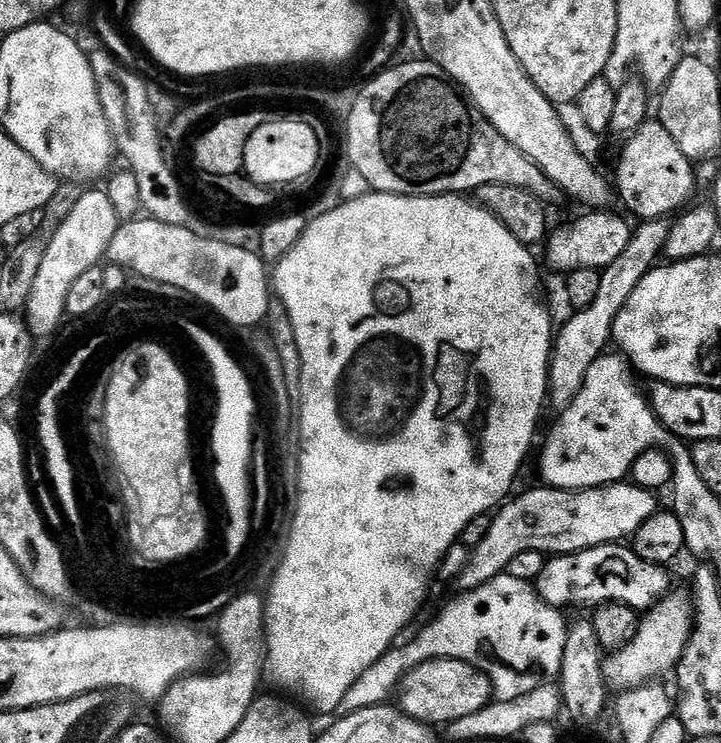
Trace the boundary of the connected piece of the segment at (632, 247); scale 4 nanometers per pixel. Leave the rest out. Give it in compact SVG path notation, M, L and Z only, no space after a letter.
M645 221L630 242L625 243L622 252L613 257L601 271L599 286L592 302L584 309L577 309L567 320L561 332L557 333L549 361L549 397L558 408L567 407L577 391L584 384L585 374L611 343L612 327L616 316L625 305L634 286L648 273L661 257L668 231L663 221Z

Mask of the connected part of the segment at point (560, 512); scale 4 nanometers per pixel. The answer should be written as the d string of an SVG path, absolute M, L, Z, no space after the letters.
M632 482L604 484L601 488L539 487L532 488L521 496L513 495L507 502L499 505L498 511L492 516L490 530L487 531L481 544L471 549L470 562L458 577L461 589L471 590L490 582L495 576L505 575L510 562L514 562L518 554L526 554L526 550L545 554L574 553L603 544L627 541L638 530L638 526L646 522L646 518L650 518L658 511L656 496Z

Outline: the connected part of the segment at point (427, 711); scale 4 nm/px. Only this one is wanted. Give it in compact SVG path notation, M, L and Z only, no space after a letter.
M428 660L408 673L399 693L398 704L406 715L424 724L447 726L487 706L494 696L494 684L491 682L487 671L465 660Z

